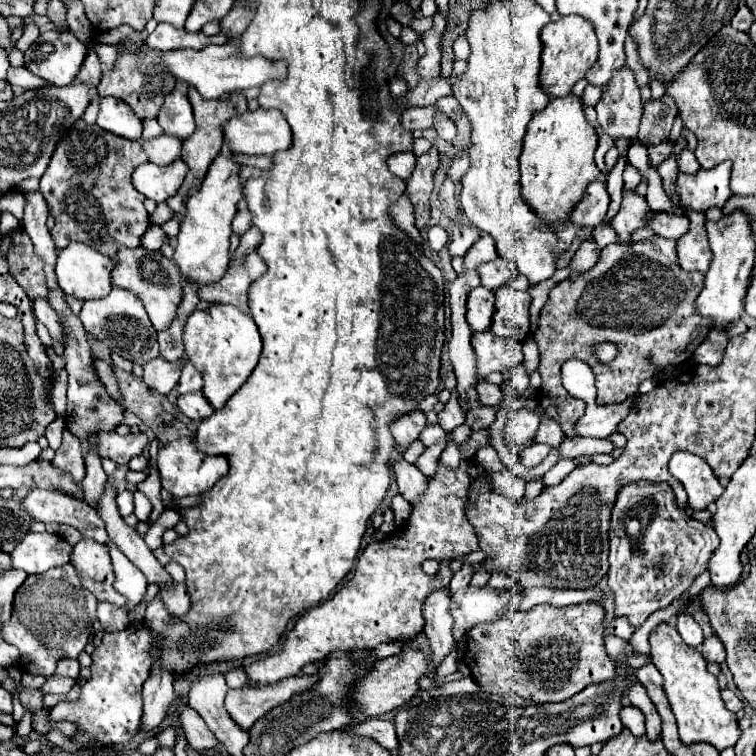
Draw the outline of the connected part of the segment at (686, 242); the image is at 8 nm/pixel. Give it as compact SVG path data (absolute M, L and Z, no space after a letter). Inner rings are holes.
M686 209L690 219L690 229L678 239L678 259L680 267L686 271L706 273L712 261L712 249L708 243L708 233L704 227L704 213Z

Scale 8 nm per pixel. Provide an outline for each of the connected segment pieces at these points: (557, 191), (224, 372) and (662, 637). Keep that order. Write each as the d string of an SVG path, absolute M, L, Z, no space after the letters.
M576 95L566 97L552 97L548 105L534 113L526 137L524 137L524 153L522 153L522 197L524 201L534 207L534 211L542 217L542 221L552 229L556 221L566 221L568 211L574 207L574 201L580 201L586 185L600 177L600 169L594 163L594 151L598 147L596 129L588 123L582 99Z
M212 305L210 309L194 311L184 327L182 341L186 355L202 373L202 393L216 411L222 409L226 401L244 385L262 351L262 337L254 319L234 305Z
M660 623L650 633L650 655L652 655L652 663L658 667L658 671L664 677L664 691L668 695L672 713L676 717L680 741L684 745L706 741L712 743L718 751L732 747L740 737L738 721L734 713L724 709L718 681L712 673L708 673L706 661L700 655L700 651L686 645L674 625Z

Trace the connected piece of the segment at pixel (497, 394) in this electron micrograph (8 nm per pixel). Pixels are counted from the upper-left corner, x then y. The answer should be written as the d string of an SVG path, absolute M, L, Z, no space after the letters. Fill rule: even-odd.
M478 381L476 391L478 391L478 395L480 395L480 403L482 403L482 405L494 407L494 405L498 405L498 403L502 401L502 389L500 389L498 385L488 383L488 381Z

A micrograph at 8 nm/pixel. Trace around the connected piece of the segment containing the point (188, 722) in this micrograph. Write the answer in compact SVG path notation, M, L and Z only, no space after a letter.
M180 705L178 707L178 719L182 723L182 729L186 733L188 743L194 749L198 749L198 751L204 751L204 749L216 751L216 749L220 749L220 743L214 737L214 733L208 729L204 719L198 715L198 711L194 711L190 705Z

